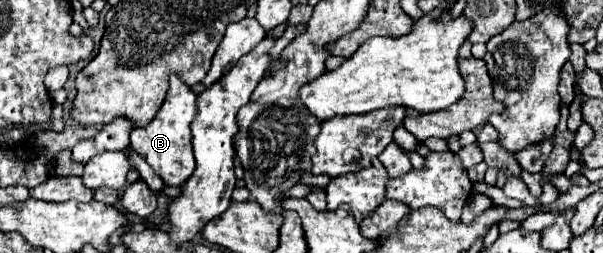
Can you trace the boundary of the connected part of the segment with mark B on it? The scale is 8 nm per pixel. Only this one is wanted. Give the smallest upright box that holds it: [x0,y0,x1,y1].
[130,76,198,186]

